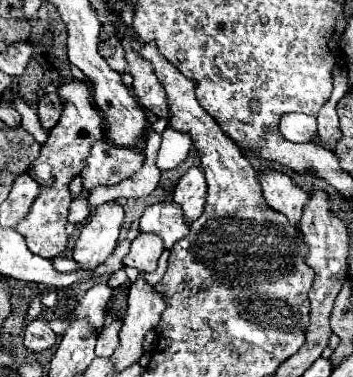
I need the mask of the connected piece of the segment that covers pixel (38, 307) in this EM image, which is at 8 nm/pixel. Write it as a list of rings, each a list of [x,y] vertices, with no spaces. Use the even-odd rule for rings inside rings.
[[[39,293],[36,298],[31,301],[29,310],[24,318],[24,326],[35,320],[42,310],[42,294]]]

